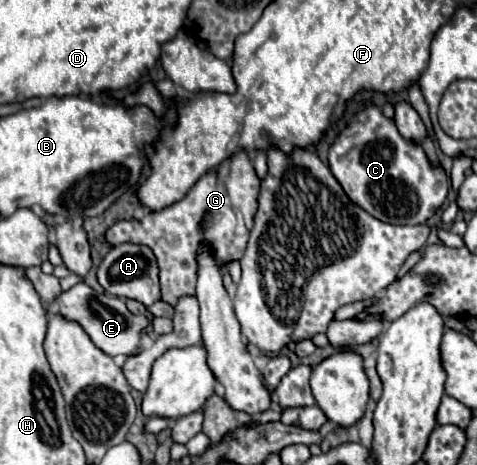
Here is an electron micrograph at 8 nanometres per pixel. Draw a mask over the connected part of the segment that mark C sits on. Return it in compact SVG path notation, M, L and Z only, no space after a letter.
M373 103L363 107L361 111L357 111L349 119L345 129L339 131L339 135L335 137L335 141L329 147L327 159L329 159L329 167L335 175L335 179L341 183L347 197L383 223L421 225L429 217L435 215L435 211L443 205L443 201L449 193L449 177L443 171L443 167L433 165L419 143L413 143L413 141L401 137L395 127L395 121L385 117L383 111L379 107L375 107Z

